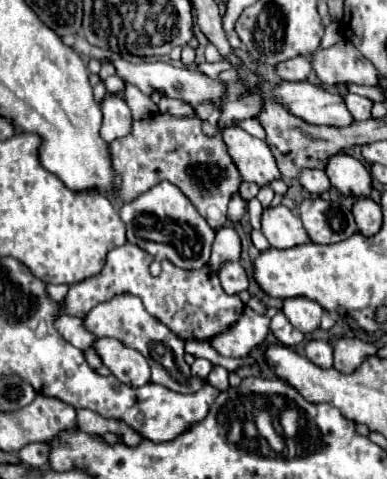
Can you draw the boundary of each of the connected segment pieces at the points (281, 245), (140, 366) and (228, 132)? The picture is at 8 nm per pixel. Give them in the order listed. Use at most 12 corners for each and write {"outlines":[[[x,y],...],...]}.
{"outlines":[[[285,205],[263,209],[261,231],[277,249],[309,241]],[[117,339],[95,349],[121,383],[141,387],[149,363]],[[233,125],[223,143],[245,181],[281,179],[265,141]]]}

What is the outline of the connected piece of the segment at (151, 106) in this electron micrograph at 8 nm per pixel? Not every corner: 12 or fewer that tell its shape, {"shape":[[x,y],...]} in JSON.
{"shape":[[125,83],[125,103],[133,119],[159,113],[157,105],[135,85]]}

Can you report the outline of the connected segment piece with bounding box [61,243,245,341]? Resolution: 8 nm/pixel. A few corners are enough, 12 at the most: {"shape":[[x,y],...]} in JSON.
{"shape":[[133,243],[71,285],[63,313],[81,317],[129,293],[183,341],[211,341],[245,305],[217,273],[161,261]]}

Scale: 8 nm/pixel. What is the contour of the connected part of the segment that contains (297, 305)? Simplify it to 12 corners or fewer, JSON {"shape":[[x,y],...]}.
{"shape":[[303,297],[283,301],[283,313],[301,333],[319,329],[323,309]]}

